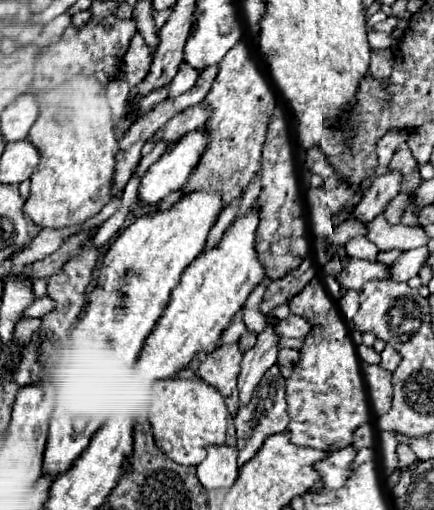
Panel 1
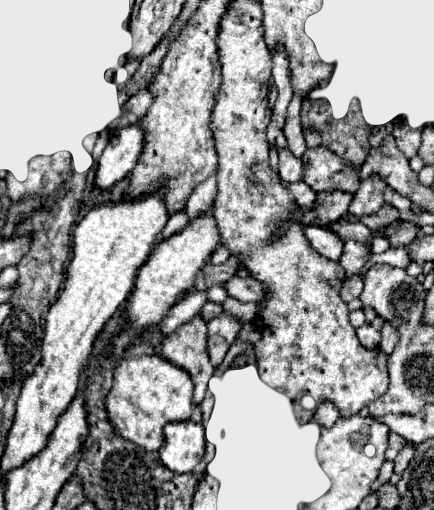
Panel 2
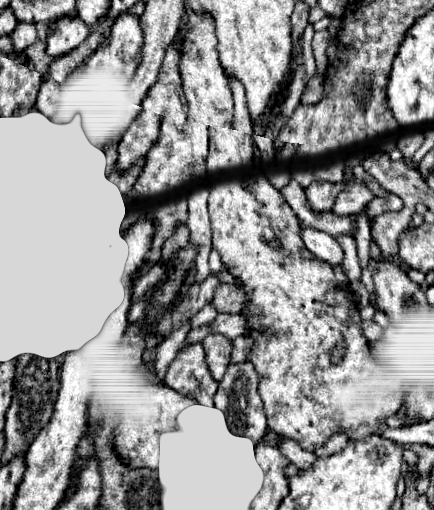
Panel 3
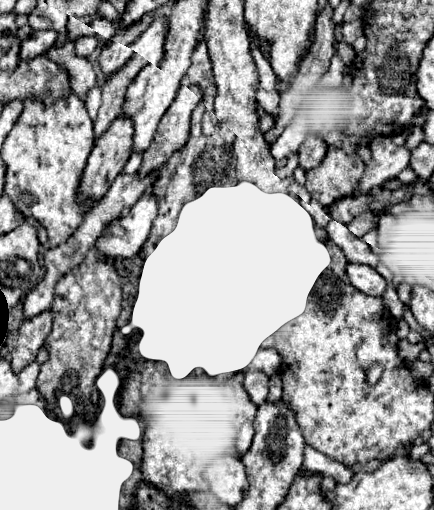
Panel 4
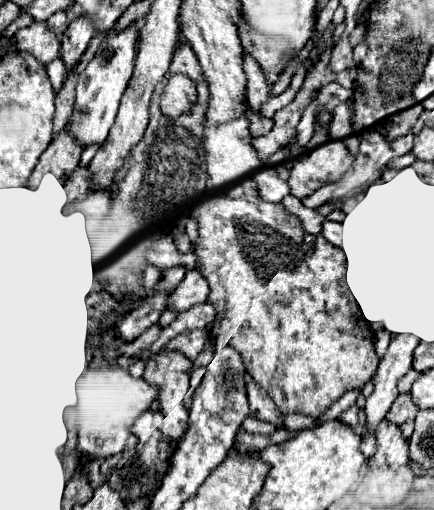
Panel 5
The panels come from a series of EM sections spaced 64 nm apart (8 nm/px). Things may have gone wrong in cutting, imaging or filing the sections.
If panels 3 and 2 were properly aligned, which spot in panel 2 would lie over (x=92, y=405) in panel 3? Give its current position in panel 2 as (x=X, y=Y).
(x=78, y=369)

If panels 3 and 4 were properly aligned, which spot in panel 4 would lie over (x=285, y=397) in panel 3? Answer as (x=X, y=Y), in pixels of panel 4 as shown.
(x=327, y=422)

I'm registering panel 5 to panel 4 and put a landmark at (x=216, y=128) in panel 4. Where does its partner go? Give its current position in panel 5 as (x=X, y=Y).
(x=179, y=109)

